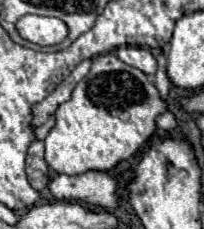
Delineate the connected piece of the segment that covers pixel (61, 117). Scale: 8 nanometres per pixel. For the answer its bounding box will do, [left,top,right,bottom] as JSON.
[44,54,166,174]

